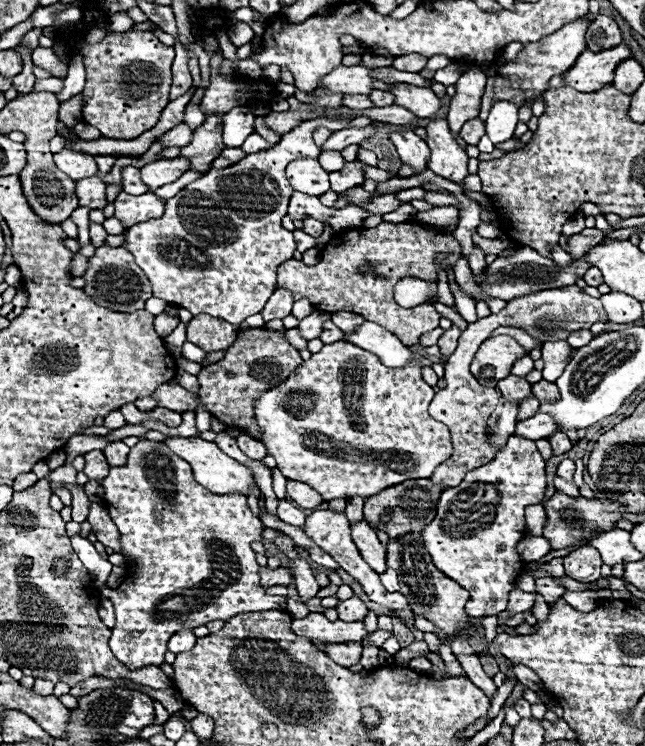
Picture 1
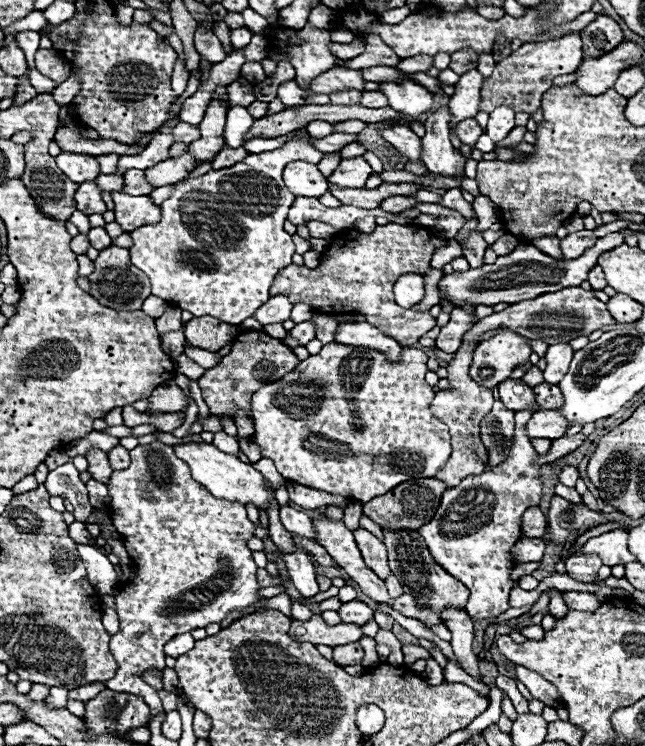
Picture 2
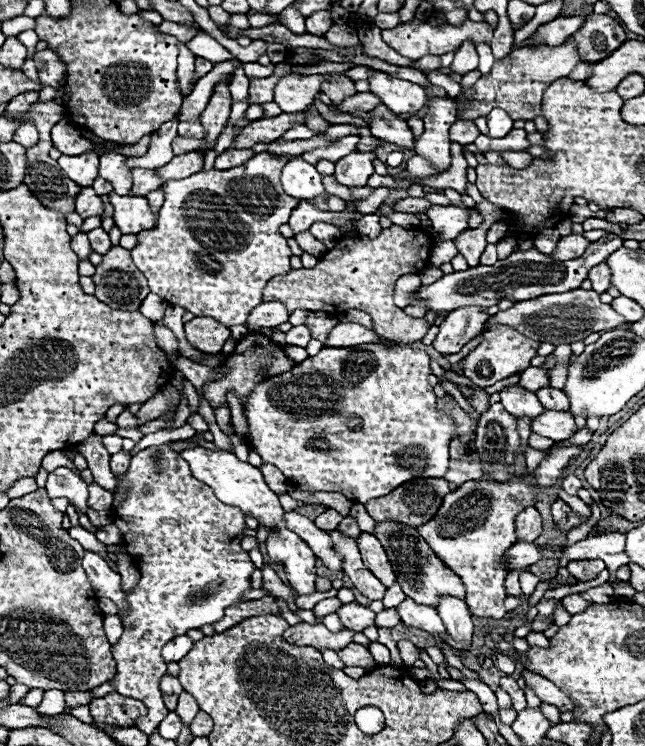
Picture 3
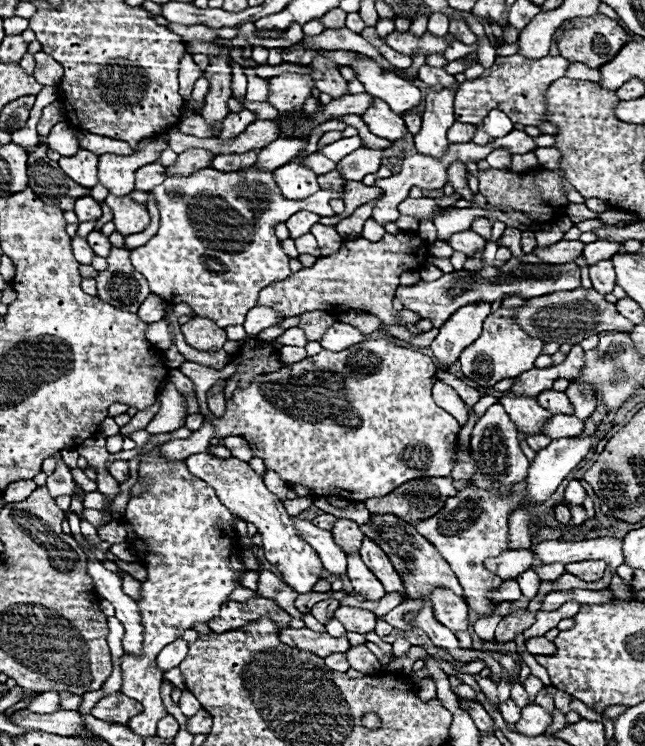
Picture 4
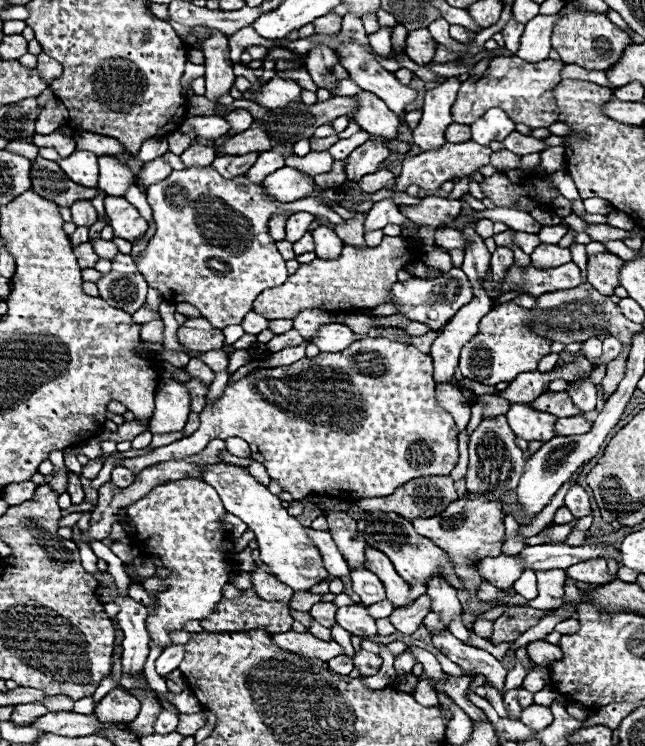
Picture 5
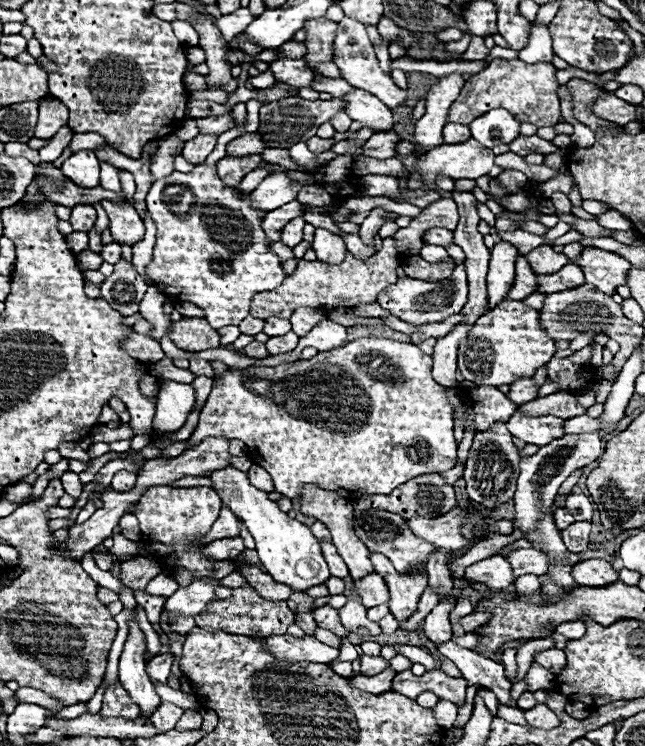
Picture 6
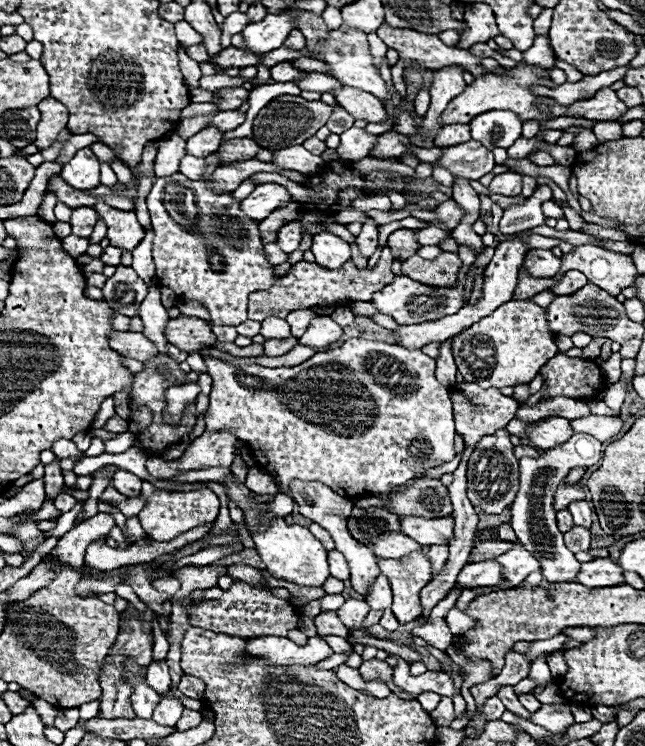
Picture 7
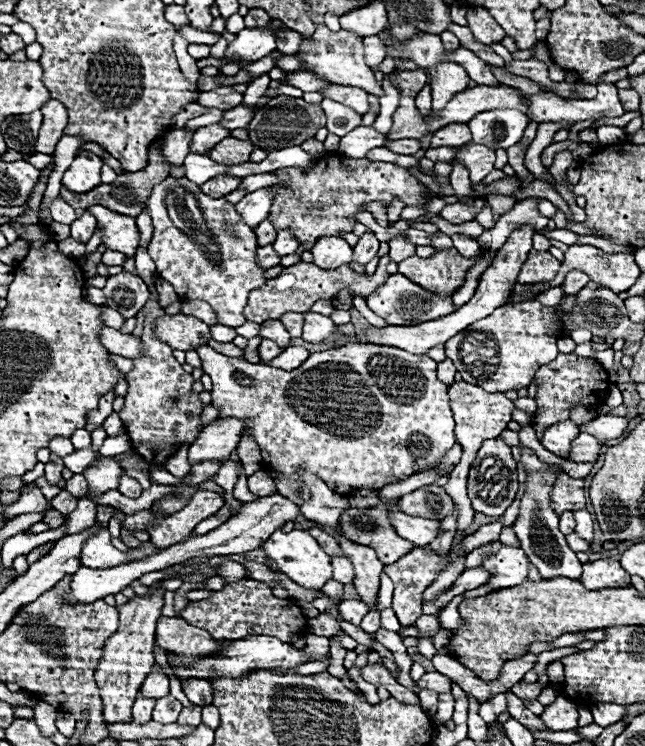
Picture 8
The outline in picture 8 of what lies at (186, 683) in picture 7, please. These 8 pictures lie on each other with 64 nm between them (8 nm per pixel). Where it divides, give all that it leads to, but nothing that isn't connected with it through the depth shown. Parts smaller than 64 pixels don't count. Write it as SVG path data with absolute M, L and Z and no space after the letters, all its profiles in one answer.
M188 678L188 680L184 680L182 682L182 690L188 696L188 700L194 702L196 706L206 706L212 700L212 688L202 678Z

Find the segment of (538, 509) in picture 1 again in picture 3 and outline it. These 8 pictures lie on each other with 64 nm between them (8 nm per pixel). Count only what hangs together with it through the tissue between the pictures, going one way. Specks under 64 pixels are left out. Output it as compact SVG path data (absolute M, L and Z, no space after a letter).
M528 506L524 514L518 514L516 518L516 536L520 542L534 542L542 534L542 520L534 506Z

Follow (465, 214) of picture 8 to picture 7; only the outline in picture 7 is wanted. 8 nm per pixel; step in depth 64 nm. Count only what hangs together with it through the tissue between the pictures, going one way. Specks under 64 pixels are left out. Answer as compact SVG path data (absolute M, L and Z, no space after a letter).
M446 200L446 202L438 204L432 212L434 212L436 218L438 218L446 228L450 228L450 230L460 222L460 214L462 214L460 206L456 206L456 202L452 202L452 200Z

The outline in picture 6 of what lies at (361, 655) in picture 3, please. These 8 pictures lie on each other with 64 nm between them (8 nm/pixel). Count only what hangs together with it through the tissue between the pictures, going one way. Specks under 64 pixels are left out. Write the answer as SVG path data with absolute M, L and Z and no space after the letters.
M362 654L360 656L360 666L362 666L364 676L376 676L388 666L388 662L382 656L366 656L366 654Z

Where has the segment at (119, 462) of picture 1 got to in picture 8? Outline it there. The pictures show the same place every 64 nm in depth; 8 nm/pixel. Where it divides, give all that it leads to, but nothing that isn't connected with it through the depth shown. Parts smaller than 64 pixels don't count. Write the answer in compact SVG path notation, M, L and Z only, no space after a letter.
M126 472L120 476L120 484L118 484L118 490L128 496L128 498L138 498L142 494L142 486L136 478L130 478Z

